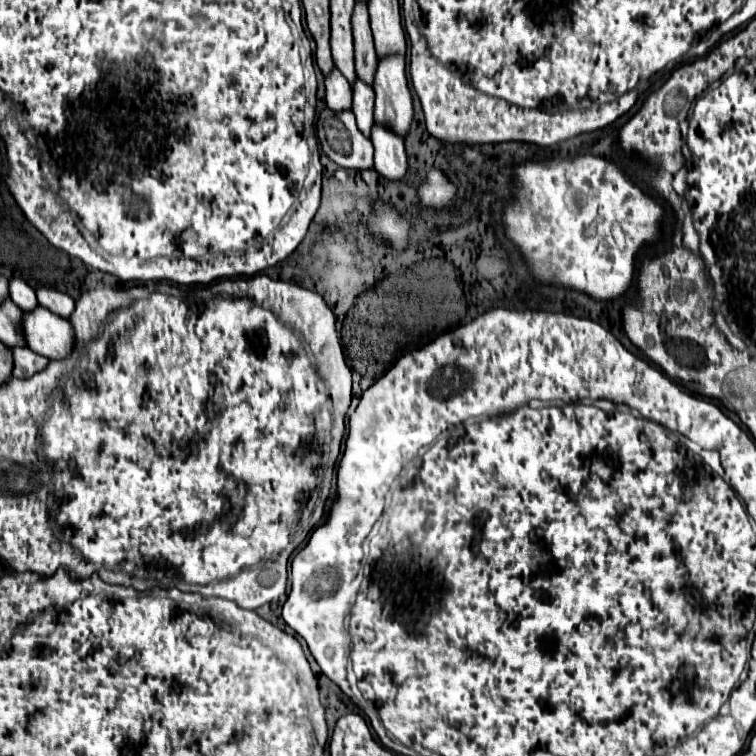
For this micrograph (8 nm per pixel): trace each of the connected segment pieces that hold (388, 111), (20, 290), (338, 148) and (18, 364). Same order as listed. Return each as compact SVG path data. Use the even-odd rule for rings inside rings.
M390 54L378 60L374 74L374 118L378 124L396 130L396 134L406 136L412 122L412 96L408 90L408 80L404 72L404 56Z
M10 278L8 290L10 290L12 302L14 302L16 306L20 306L22 310L30 310L32 306L34 306L34 308L38 306L38 300L36 300L34 290L32 290L22 278Z
M340 110L318 116L318 140L322 152L342 168L372 168L374 150L356 122L352 110Z
M14 346L14 348L10 348L10 352L12 352L12 360L14 360L12 374L18 378L28 378L48 364L48 360L44 356L32 352L26 346Z

